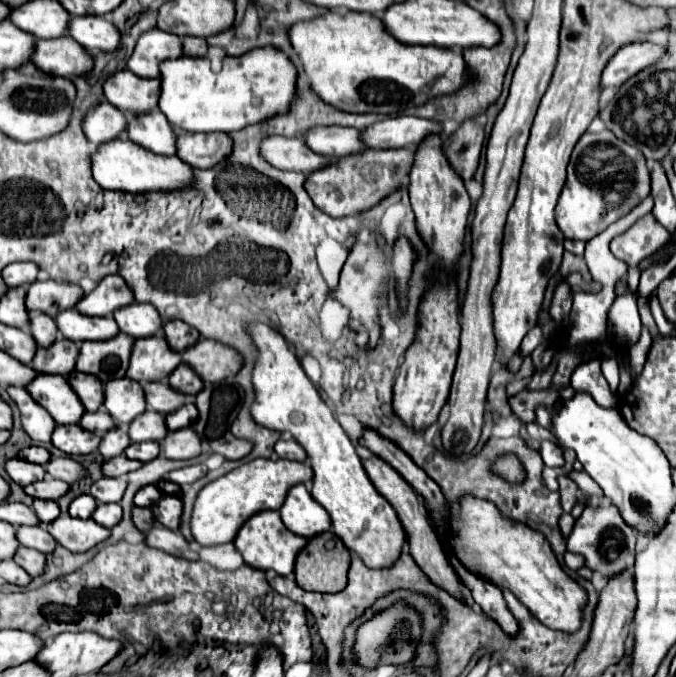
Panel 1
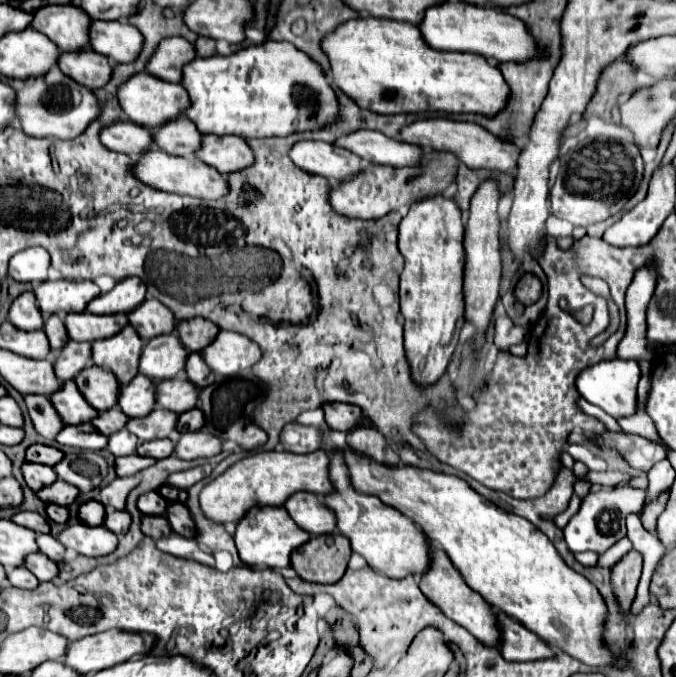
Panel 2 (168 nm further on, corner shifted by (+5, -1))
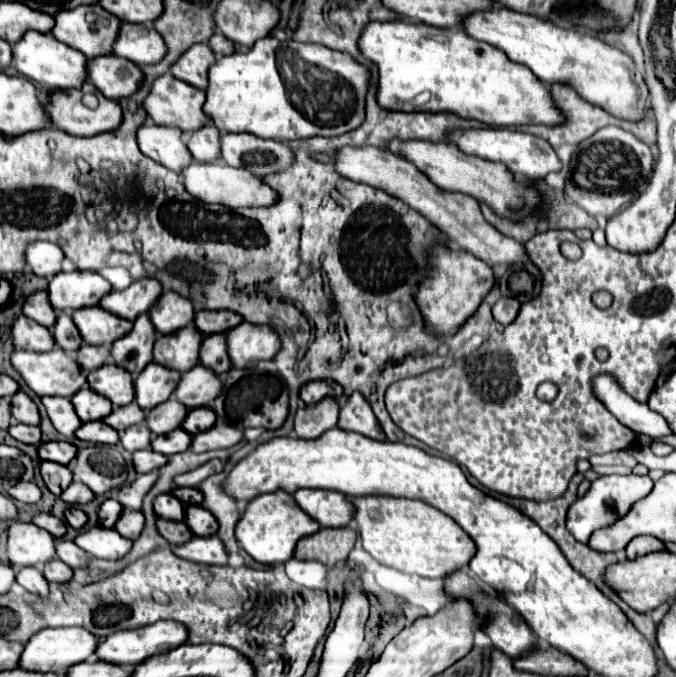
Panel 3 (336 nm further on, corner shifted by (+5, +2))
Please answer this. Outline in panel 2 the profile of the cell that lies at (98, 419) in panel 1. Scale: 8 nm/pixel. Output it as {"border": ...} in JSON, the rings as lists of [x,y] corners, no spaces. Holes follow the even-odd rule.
{"border":[[[112,407],[112,409],[108,409],[108,411],[100,411],[98,417],[92,419],[92,425],[94,425],[100,433],[104,433],[104,435],[112,435],[112,433],[124,429],[126,423],[128,423],[128,419],[130,419],[128,415],[124,415],[120,409]]]}

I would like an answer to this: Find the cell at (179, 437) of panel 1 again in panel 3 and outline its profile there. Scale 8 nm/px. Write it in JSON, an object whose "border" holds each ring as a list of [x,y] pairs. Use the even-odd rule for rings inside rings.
{"border":[[[214,424],[210,430],[200,432],[192,436],[190,452],[208,452],[208,450],[218,450],[218,448],[230,448],[242,440],[242,430],[232,428],[230,424]]]}

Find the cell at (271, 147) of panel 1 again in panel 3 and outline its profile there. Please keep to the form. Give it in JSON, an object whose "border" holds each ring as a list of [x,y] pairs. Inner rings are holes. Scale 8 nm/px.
{"border":[[[344,146],[344,148],[336,150],[334,170],[340,176],[346,176],[348,180],[376,186],[376,188],[386,190],[392,196],[404,200],[408,206],[412,206],[414,210],[424,214],[434,226],[438,226],[442,232],[446,232],[446,236],[452,240],[454,246],[468,250],[470,254],[474,254],[480,260],[488,260],[488,262],[500,264],[500,266],[510,266],[510,264],[518,262],[522,256],[526,256],[522,244],[518,244],[514,238],[500,234],[494,226],[490,226],[484,220],[476,198],[458,194],[458,192],[440,190],[436,184],[432,184],[428,180],[428,176],[418,172],[414,168],[414,164],[410,164],[386,150],[380,150],[374,146],[364,146],[364,148]]]}

